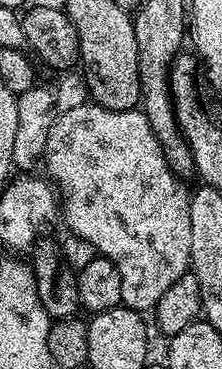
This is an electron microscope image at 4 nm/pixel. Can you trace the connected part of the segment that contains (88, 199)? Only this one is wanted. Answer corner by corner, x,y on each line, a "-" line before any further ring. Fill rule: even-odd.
142,110
116,111
112,117
102,117
106,119
74,118
78,117
59,117
54,122
44,152
45,174
56,184
60,196
61,218
70,226
69,234
88,241
99,256
120,269
121,306
139,313
153,312
166,290
190,271
190,195
178,187
182,185
168,165
164,149
156,141
156,133
152,133
152,125

